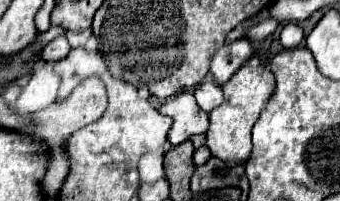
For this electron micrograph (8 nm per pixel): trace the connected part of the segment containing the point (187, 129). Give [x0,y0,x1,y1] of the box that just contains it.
[159,92,209,146]

